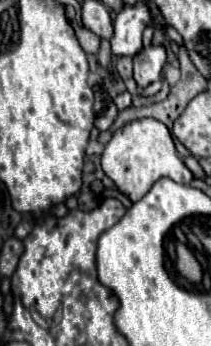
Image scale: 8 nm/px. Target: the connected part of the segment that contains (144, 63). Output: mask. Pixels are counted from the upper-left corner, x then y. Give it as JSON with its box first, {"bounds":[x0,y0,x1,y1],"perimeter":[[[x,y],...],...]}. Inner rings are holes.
{"bounds":[133,46,165,88],"perimeter":[[[147,46],[133,56],[133,78],[139,88],[147,88],[151,82],[161,78],[161,70],[165,64],[165,48],[163,46]]]}

